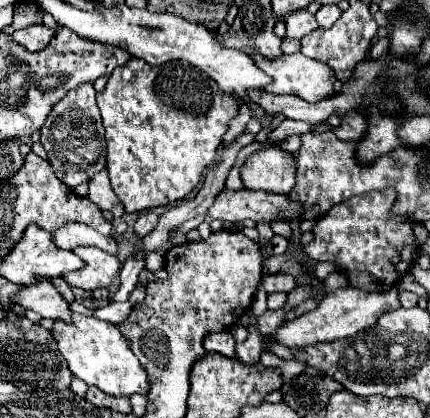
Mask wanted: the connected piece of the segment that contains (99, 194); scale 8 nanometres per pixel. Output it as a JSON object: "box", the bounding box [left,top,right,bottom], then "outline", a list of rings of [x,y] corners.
{"box":[88,171,124,219],"outline":[[[100,171],[90,179],[90,191],[88,191],[88,199],[92,199],[92,203],[96,203],[102,211],[110,211],[114,215],[114,219],[120,219],[124,215],[124,207],[118,199],[118,195],[112,191],[110,187],[110,179],[108,179],[108,171]]]}

